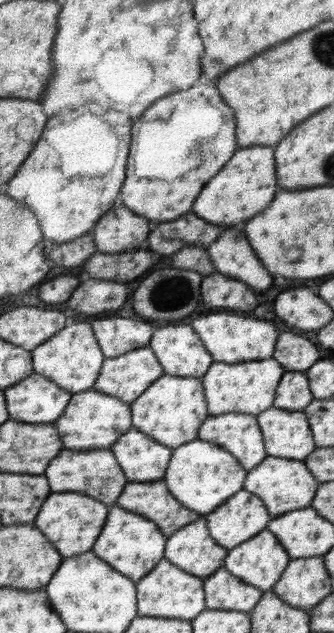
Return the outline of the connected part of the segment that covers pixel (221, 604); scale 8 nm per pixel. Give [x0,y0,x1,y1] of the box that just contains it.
[205,566,265,613]

